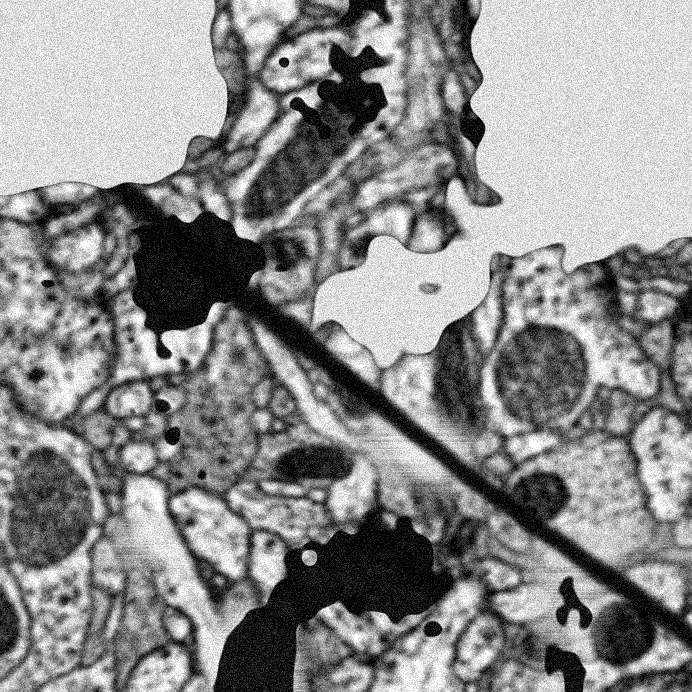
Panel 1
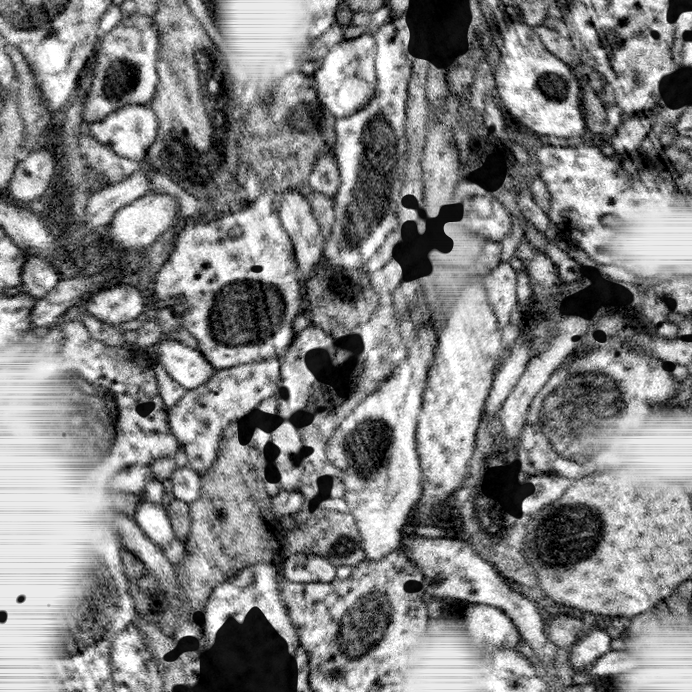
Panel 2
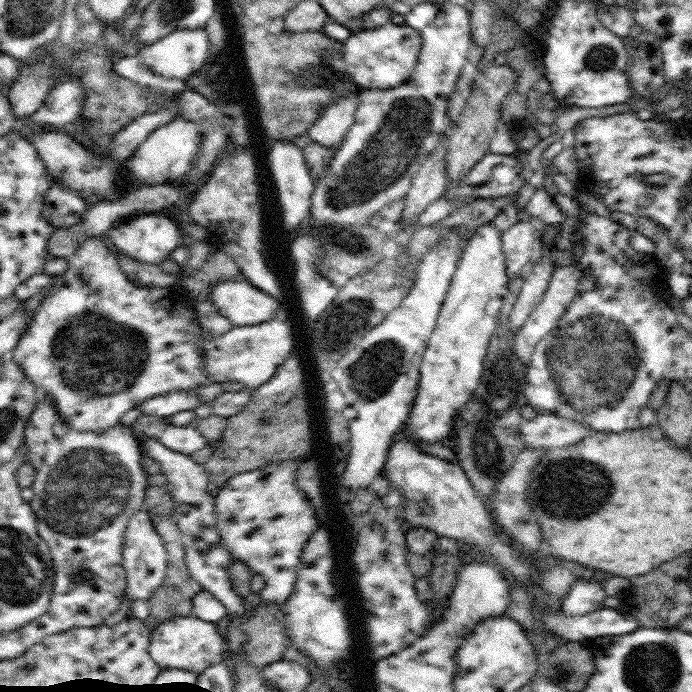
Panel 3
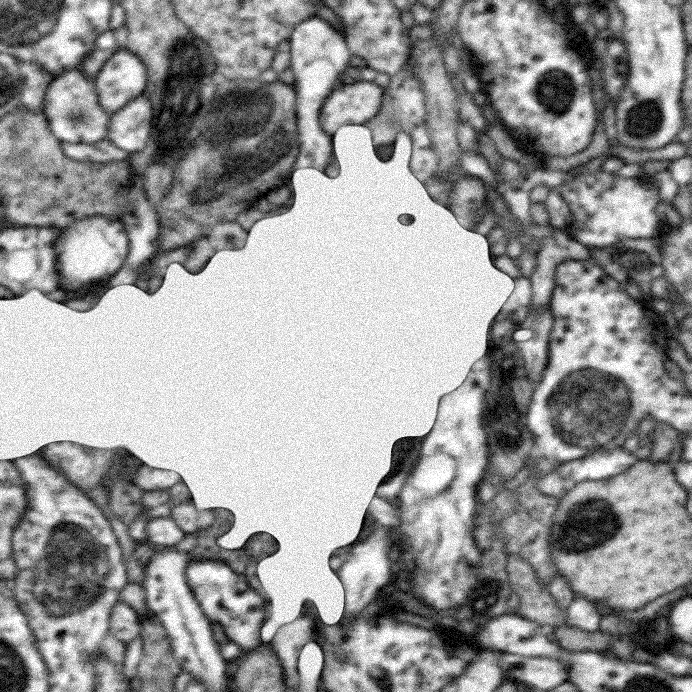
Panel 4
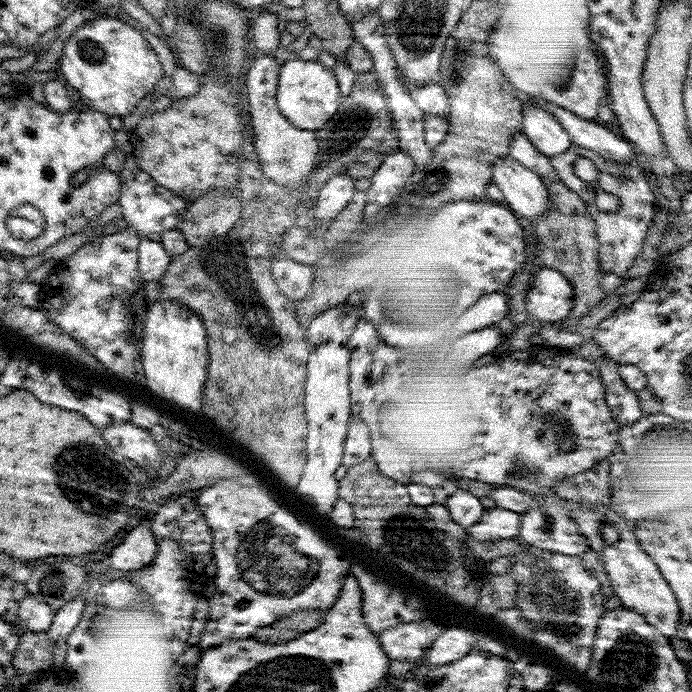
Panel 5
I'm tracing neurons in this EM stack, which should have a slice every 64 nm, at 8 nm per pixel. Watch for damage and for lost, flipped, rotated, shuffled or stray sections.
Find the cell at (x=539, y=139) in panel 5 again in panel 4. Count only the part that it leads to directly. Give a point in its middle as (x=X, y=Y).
(x=128, y=129)

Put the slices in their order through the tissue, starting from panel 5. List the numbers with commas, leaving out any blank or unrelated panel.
5, 2, 3, 1, 4

